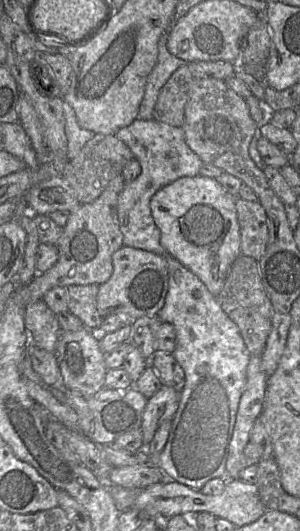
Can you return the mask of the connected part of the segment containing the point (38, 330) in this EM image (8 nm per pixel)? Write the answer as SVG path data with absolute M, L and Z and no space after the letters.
M43 301L30 304L24 308L24 324L30 341L53 353L60 335L57 315Z

